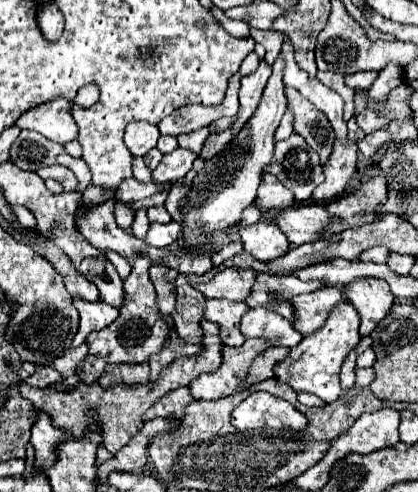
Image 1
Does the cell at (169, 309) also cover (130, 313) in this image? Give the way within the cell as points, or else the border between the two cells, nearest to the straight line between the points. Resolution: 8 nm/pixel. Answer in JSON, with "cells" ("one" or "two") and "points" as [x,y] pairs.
{"cells":"two","points":[[151,264],[149,276],[152,280],[152,283],[154,284],[157,293],[157,304],[159,305],[160,313],[163,316]]}

